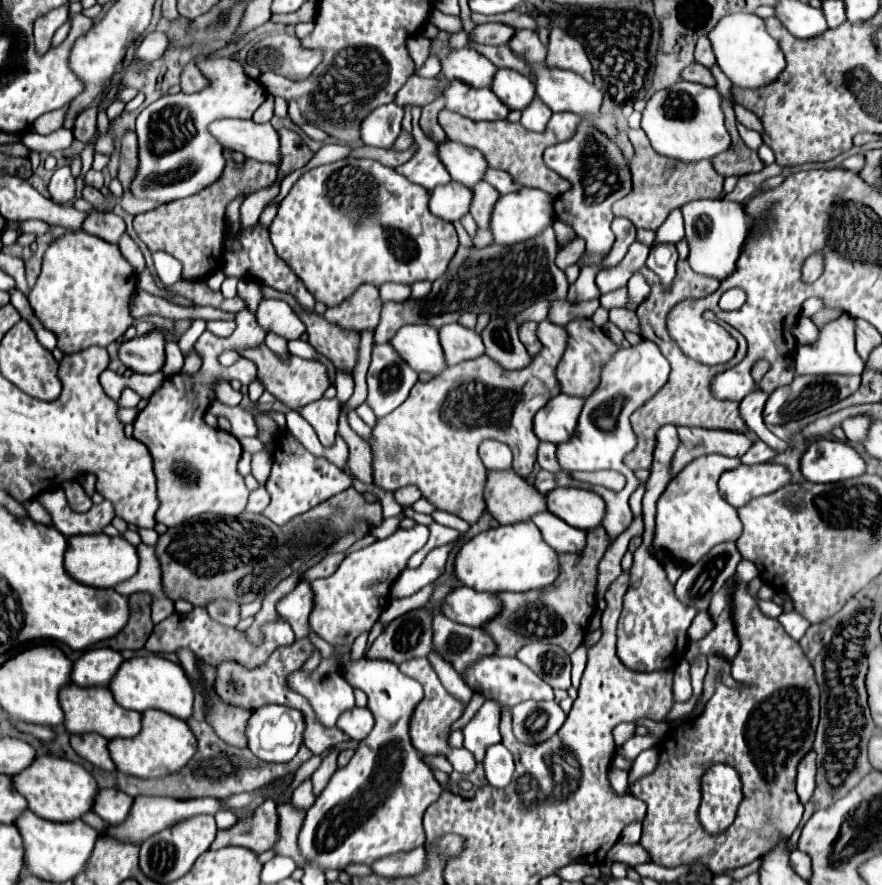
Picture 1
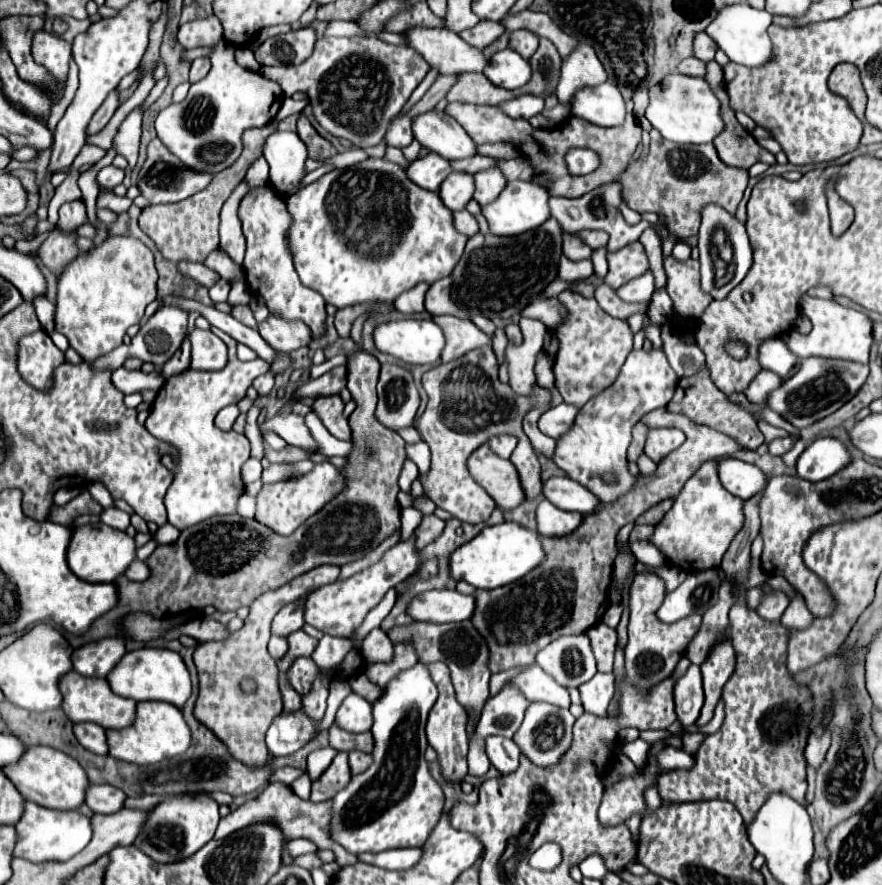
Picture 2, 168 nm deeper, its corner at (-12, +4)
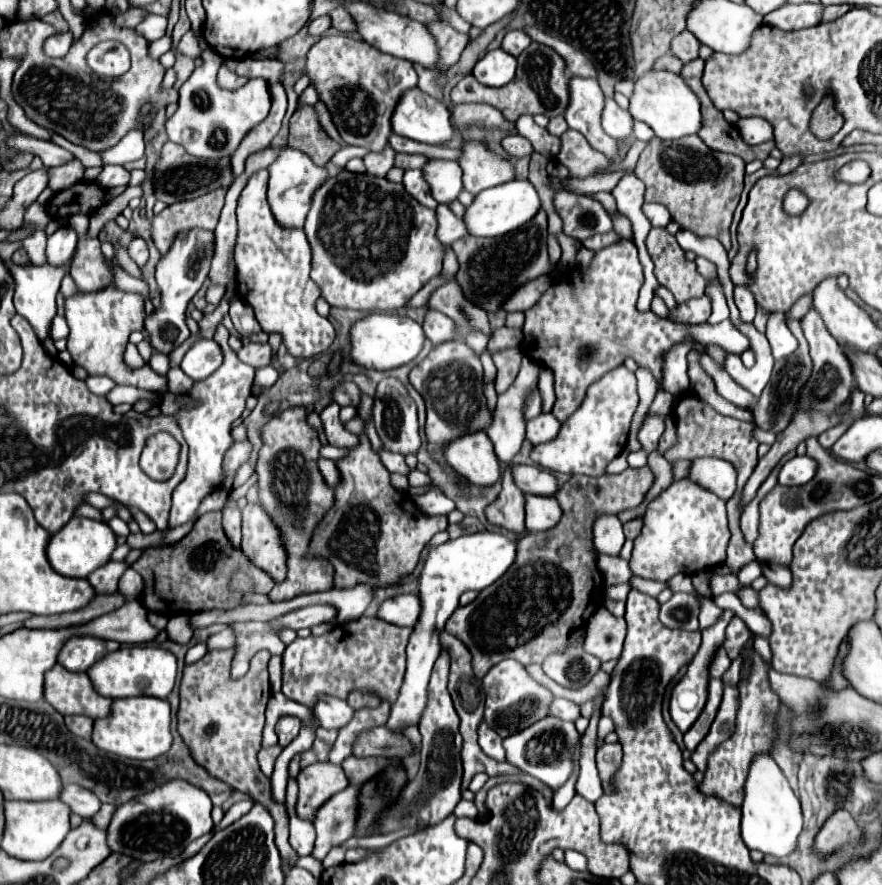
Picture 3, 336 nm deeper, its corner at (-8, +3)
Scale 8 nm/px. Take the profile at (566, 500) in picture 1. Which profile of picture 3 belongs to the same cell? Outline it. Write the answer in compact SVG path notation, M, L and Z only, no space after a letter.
M511 465L511 473L515 485L519 485L523 493L553 497L559 489L555 477L537 465Z

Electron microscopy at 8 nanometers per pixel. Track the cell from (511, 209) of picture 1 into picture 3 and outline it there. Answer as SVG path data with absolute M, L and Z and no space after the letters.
M509 181L503 183L499 187L491 187L485 189L483 193L475 195L473 203L465 209L465 227L469 235L475 237L499 237L505 235L513 229L519 229L521 225L525 225L527 221L531 221L535 217L535 213L539 211L541 201L537 197L535 187L529 181Z

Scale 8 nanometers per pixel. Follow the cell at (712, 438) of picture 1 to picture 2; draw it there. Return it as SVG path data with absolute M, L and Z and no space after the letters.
M665 408L649 412L647 416L643 416L643 422L647 422L651 428L681 428L687 440L673 454L661 460L653 476L643 478L639 474L633 492L613 504L601 504L599 512L585 516L583 524L571 536L543 538L547 560L539 568L523 576L523 580L517 580L515 584L507 584L503 588L475 590L477 608L471 622L489 644L491 672L529 666L535 662L535 654L549 642L557 640L559 636L583 634L591 626L601 622L603 614L611 606L607 586L611 584L613 560L617 556L617 532L625 524L633 524L651 506L667 498L675 498L681 492L683 484L697 472L703 462L719 460L723 456L727 458L743 450L743 446L739 446L739 442L731 436L721 434L709 426L695 424L681 414L667 412Z

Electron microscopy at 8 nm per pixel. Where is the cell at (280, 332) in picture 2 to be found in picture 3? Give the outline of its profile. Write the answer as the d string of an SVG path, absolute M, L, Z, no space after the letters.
M245 343L241 347L241 351L237 353L237 357L251 365L253 369L259 369L259 367L267 367L271 363L271 347L269 343L261 345L261 343Z

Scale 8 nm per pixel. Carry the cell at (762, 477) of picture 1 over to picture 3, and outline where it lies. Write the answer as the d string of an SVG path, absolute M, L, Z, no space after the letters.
M693 459L687 479L711 489L721 499L731 499L737 487L737 473L731 463L723 459Z

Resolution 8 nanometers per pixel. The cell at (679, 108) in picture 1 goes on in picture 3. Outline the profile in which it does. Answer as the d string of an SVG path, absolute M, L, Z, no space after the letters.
M647 71L645 77L635 79L635 89L629 97L629 113L633 119L647 123L659 139L681 139L685 135L695 135L701 127L699 99L677 73L669 71Z

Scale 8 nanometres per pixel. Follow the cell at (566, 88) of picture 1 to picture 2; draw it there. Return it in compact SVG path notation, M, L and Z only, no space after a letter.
M611 82L579 88L573 96L573 114L597 126L617 126L625 118L625 102L619 88Z

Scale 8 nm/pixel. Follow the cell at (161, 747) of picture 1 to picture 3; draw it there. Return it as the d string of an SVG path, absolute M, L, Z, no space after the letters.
M131 697L115 699L111 705L111 717L103 717L93 723L91 741L109 753L129 759L155 759L171 747L171 709L165 699L157 697Z

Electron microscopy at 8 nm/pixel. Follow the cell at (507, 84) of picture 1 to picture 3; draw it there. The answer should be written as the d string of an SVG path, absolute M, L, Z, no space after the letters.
M503 49L487 51L473 67L473 77L487 87L503 87L515 77L517 59Z

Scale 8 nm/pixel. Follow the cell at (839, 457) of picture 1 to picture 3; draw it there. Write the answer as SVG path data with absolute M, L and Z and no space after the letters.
M795 455L791 461L787 461L781 471L779 471L779 483L781 485L787 485L787 487L793 487L793 485L805 485L807 481L811 481L811 477L815 475L817 471L817 463L803 455Z

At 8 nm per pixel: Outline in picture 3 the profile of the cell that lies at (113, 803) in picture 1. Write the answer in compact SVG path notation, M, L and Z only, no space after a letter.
M65 785L63 793L59 793L59 799L71 809L71 813L81 815L83 819L93 817L101 807L101 801L89 789L79 785Z

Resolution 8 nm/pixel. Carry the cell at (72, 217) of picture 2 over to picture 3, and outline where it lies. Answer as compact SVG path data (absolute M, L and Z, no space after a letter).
M71 227L57 229L47 239L47 249L45 249L47 265L59 265L59 267L67 265L73 259L75 243L77 243L77 235L75 235L75 231Z

